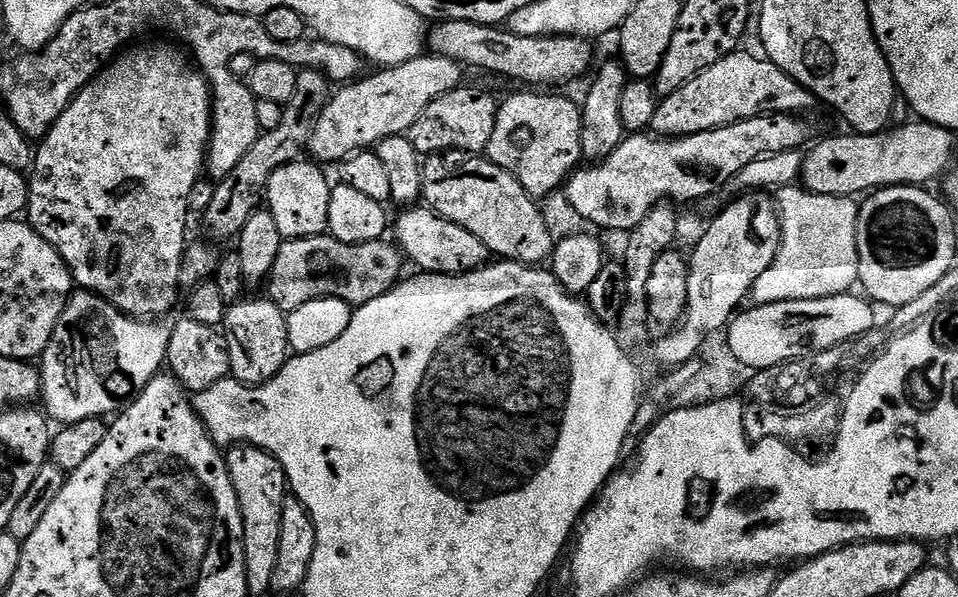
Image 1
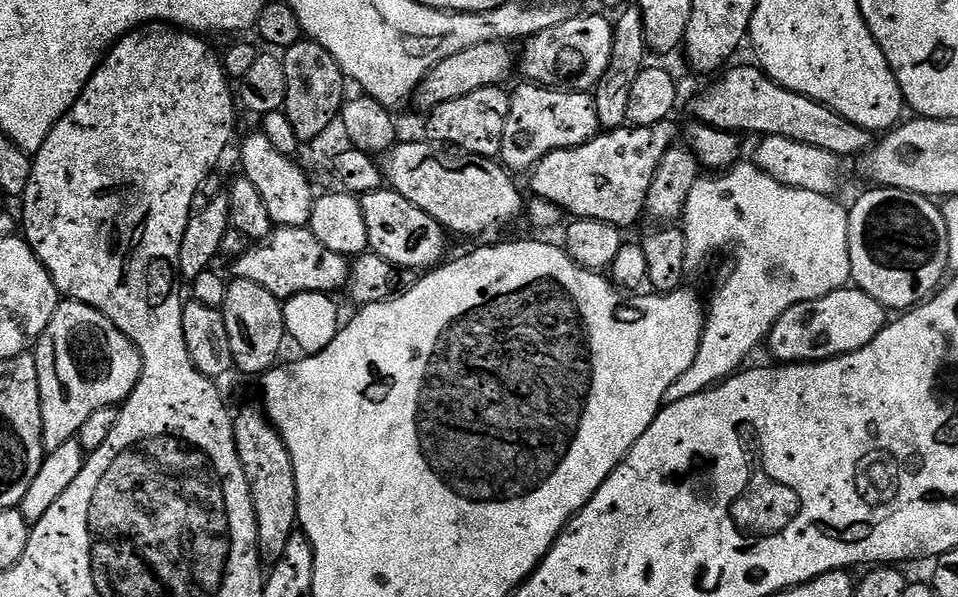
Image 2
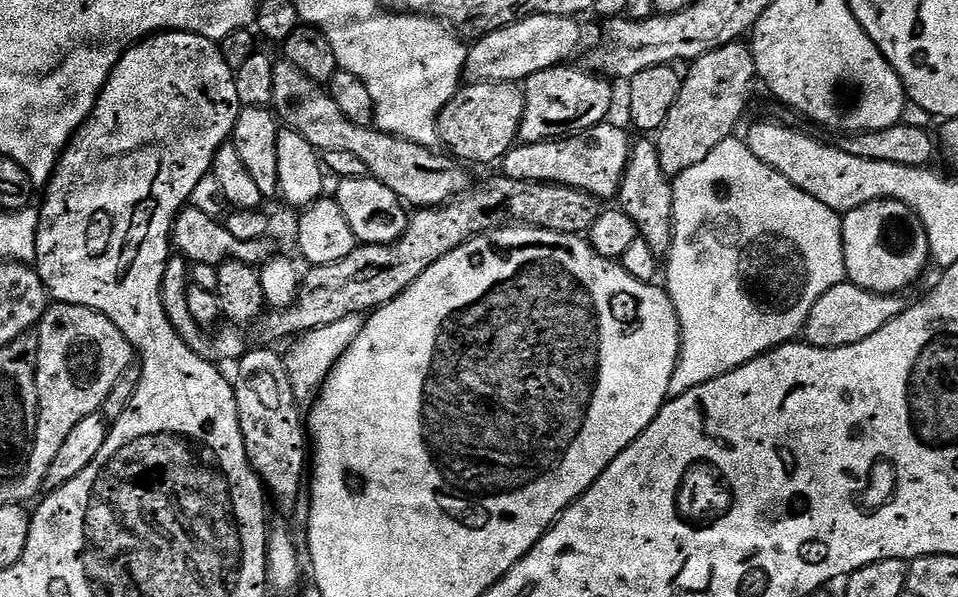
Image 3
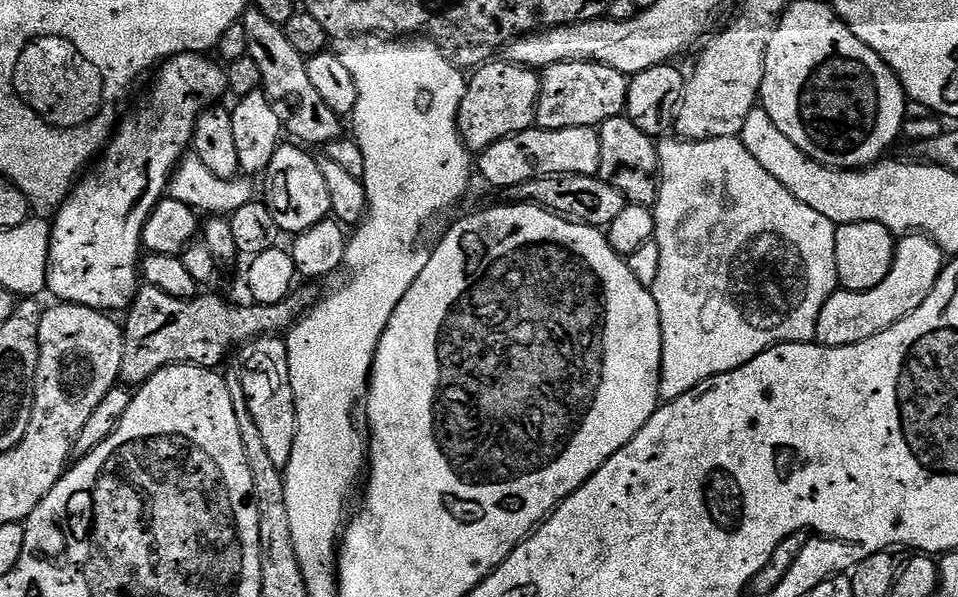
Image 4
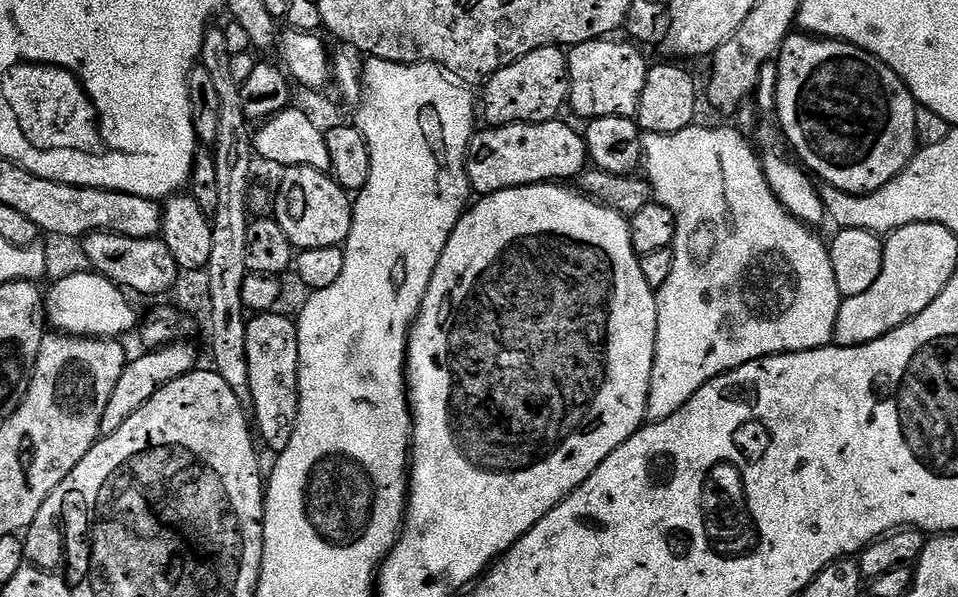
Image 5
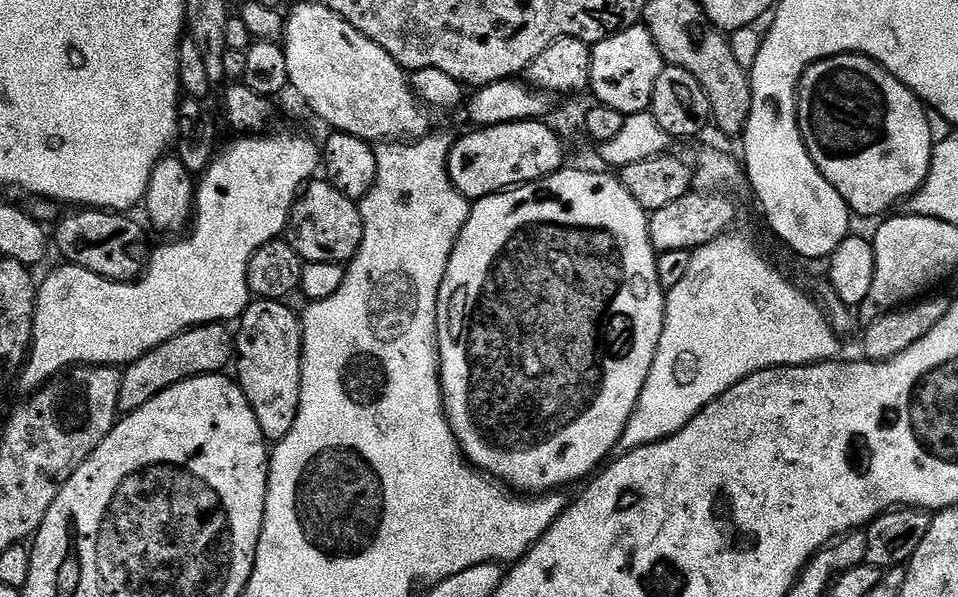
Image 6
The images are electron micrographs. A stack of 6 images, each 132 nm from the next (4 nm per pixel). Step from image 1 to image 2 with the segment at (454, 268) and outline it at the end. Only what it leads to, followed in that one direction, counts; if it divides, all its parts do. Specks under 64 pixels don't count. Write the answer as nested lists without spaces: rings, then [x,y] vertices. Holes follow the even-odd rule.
[[[391,190],[367,192],[365,196],[359,197],[359,201],[366,218],[368,247],[375,255],[381,256],[400,270],[431,270],[445,259],[444,251],[448,248],[449,233],[438,221],[430,218],[430,214],[418,210],[414,202]]]

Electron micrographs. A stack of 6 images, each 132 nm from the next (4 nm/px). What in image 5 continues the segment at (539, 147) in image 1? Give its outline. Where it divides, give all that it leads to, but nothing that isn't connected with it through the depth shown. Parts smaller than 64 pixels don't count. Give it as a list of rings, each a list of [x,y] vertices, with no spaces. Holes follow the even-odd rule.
[[[612,38],[591,40],[567,49],[570,74],[568,104],[578,115],[584,116],[585,121],[596,120],[599,116],[632,118],[638,110],[642,86],[646,86],[649,61],[644,61],[635,43],[615,44],[614,41]]]

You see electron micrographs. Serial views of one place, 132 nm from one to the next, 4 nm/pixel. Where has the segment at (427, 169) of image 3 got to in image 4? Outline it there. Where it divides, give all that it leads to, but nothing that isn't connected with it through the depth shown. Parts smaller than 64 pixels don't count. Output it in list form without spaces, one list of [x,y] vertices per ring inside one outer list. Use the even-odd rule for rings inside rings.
[[[255,10],[245,12],[242,22],[246,26],[246,38],[250,41],[247,56],[254,58],[254,63],[262,74],[262,91],[272,104],[274,114],[278,114],[281,129],[287,135],[289,132],[290,135],[297,136],[292,138],[304,146],[327,146],[341,139],[341,116],[334,114],[334,110],[326,106],[322,94],[318,94],[317,88],[310,82],[308,61],[301,52],[294,50],[294,45],[290,43],[290,38],[286,38],[283,27],[270,22],[266,14]]]

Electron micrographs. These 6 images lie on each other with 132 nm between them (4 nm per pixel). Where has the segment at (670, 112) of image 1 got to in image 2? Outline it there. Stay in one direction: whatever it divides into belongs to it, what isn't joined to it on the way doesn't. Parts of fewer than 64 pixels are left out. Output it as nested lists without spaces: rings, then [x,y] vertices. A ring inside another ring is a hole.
[[[744,64],[741,68],[729,67],[723,73],[724,80],[710,85],[693,102],[692,112],[700,119],[697,121],[701,125],[720,128],[724,132],[733,134],[760,132],[761,137],[790,138],[794,142],[806,142],[810,146],[818,146],[841,158],[861,157],[872,147],[873,133],[850,122],[850,118],[842,118],[842,114],[824,104],[819,104],[816,100],[811,100],[809,96],[783,88],[778,82],[771,80],[759,66],[749,64]]]

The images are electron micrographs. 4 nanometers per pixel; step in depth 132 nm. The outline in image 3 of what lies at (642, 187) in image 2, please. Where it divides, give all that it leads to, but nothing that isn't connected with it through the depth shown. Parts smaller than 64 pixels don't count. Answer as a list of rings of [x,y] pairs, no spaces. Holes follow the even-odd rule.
[[[605,122],[577,136],[563,140],[543,140],[537,144],[517,143],[504,156],[503,175],[518,178],[522,182],[546,182],[584,190],[597,196],[602,202],[615,197],[632,153],[633,137],[628,137],[618,125]]]

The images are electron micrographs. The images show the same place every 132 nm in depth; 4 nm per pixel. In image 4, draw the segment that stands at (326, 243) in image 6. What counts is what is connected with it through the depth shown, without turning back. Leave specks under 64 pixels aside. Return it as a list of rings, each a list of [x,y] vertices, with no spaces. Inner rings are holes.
[[[292,142],[281,143],[268,167],[266,203],[274,214],[274,222],[278,222],[281,233],[299,234],[332,216],[332,195],[326,186],[326,178],[322,174],[317,157],[312,157],[308,153],[311,151],[295,143],[288,143]]]

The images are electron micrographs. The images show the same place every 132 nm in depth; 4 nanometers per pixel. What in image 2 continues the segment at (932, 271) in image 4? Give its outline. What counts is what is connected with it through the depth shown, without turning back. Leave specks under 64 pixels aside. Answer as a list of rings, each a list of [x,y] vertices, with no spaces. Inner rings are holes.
[[[855,286],[839,288],[836,292],[826,294],[817,300],[802,302],[798,306],[790,306],[790,310],[786,310],[786,314],[782,314],[782,318],[778,318],[778,322],[774,322],[774,326],[768,334],[766,348],[769,348],[769,350],[772,351],[778,359],[780,359],[780,362],[815,362],[817,360],[831,360],[834,356],[845,356],[845,354],[848,352],[858,352],[860,349],[869,344],[871,340],[873,340],[884,328],[886,323],[886,317],[884,316],[886,316],[885,308],[883,308],[883,306],[879,304],[877,300],[870,298],[870,294],[866,294],[863,290]]]

